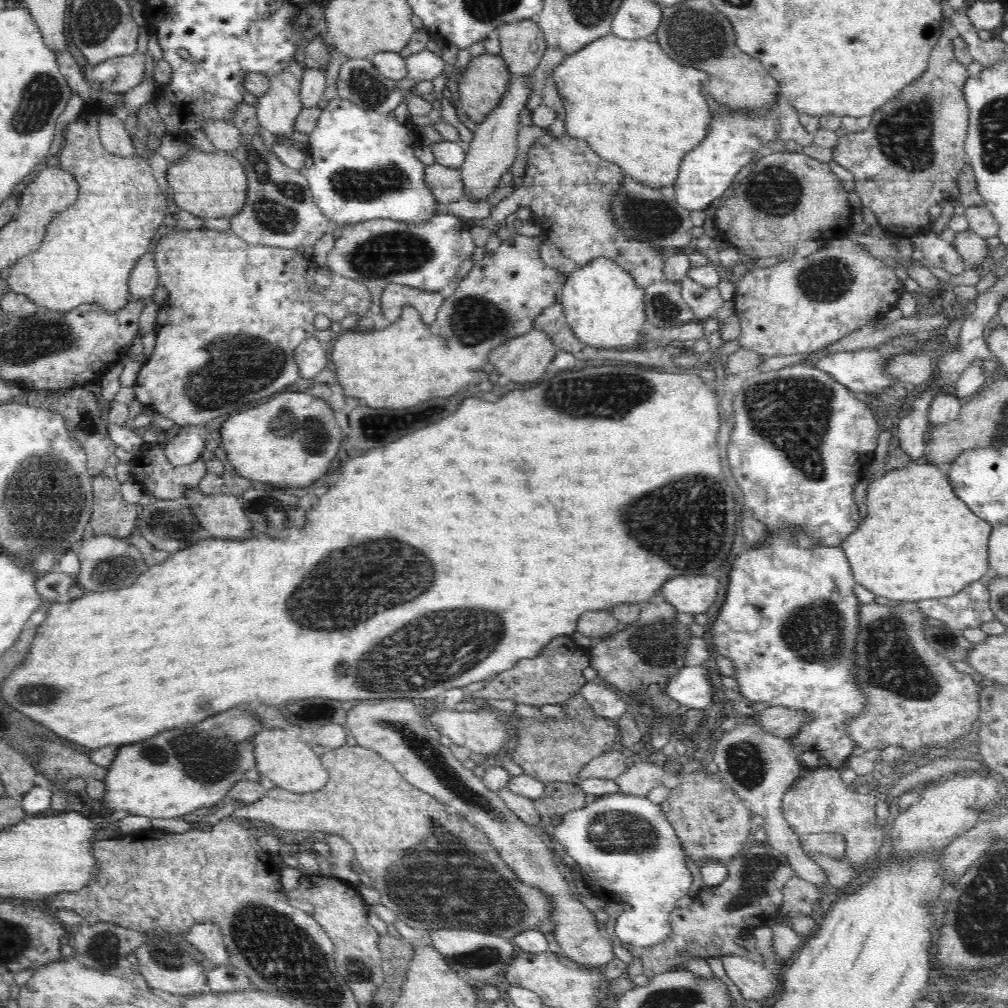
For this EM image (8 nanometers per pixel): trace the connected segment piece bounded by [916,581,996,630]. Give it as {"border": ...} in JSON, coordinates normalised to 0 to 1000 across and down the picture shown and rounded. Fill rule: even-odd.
{"border":[[[972,576],[959,579],[944,591],[917,594],[909,598],[919,612],[935,615],[948,625],[972,623],[975,617],[988,614],[981,600],[980,584]]]}

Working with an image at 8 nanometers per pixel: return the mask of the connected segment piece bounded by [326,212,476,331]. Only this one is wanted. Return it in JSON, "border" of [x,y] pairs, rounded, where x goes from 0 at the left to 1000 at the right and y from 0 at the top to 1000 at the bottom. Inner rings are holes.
{"border":[[[435,210],[428,217],[415,222],[371,217],[338,225],[337,235],[324,252],[323,263],[331,272],[362,282],[369,299],[362,313],[349,311],[337,318],[338,325],[343,327],[370,326],[369,315],[378,309],[377,295],[381,285],[387,281],[420,289],[436,289],[446,280],[451,280],[458,262],[466,258],[472,246],[466,232],[469,224],[440,210]]]}

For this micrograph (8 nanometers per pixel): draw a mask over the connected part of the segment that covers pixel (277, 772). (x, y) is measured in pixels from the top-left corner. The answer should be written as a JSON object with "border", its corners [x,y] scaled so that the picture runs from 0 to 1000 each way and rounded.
{"border":[[[272,722],[258,723],[249,734],[254,762],[257,768],[262,768],[272,776],[273,780],[291,787],[304,788],[314,785],[324,777],[325,765],[320,761],[317,750],[308,744],[306,738],[298,732],[288,730],[283,724]]]}

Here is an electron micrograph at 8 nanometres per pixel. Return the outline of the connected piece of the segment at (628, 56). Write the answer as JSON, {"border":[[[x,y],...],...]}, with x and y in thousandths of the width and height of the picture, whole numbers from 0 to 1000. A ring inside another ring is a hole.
{"border":[[[608,32],[602,34],[561,57],[549,67],[547,77],[562,110],[563,134],[580,139],[593,155],[613,163],[623,176],[647,187],[668,185],[679,154],[700,135],[706,117],[702,101],[694,91],[694,79],[702,79],[701,72],[669,62],[653,43],[640,38],[621,40]]]}

